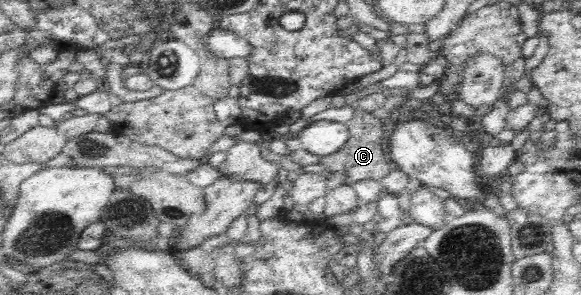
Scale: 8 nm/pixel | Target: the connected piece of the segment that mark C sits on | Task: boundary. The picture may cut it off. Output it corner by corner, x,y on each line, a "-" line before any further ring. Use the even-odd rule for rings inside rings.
355,109
355,116
348,122
349,138
347,142
333,154
320,157
319,166
323,166
325,172
341,172
345,176
343,184
352,186
355,182
361,182
361,180
380,180
387,176
387,173
391,171
390,159
385,154
383,146
383,121
375,117
371,112
367,112
362,109

